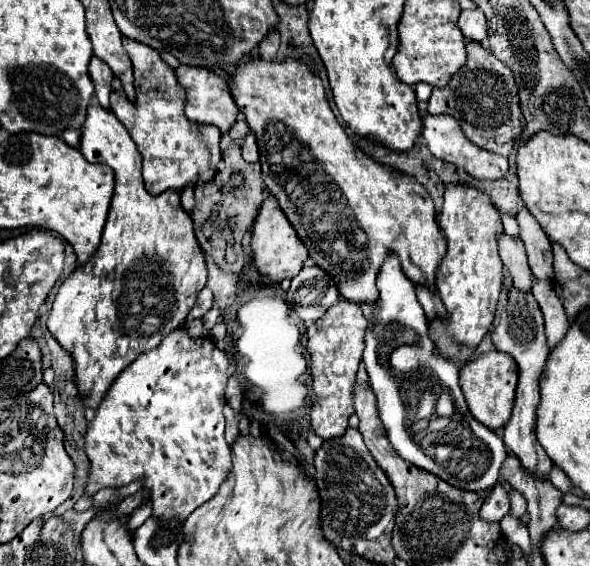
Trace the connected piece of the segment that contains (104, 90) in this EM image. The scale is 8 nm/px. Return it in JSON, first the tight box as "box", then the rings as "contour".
{"box":[90,57,112,111],"contour":[[[92,57],[90,61],[90,77],[96,85],[96,97],[100,101],[102,107],[106,107],[106,111],[110,111],[110,105],[108,105],[108,97],[110,97],[110,91],[112,91],[112,71],[106,67],[106,63],[102,63],[98,57]]]}

